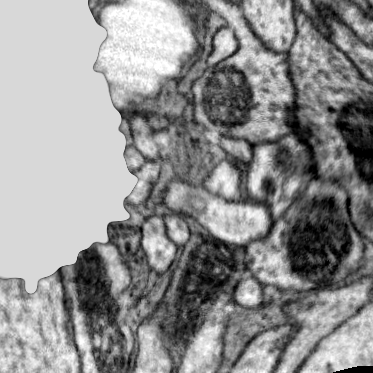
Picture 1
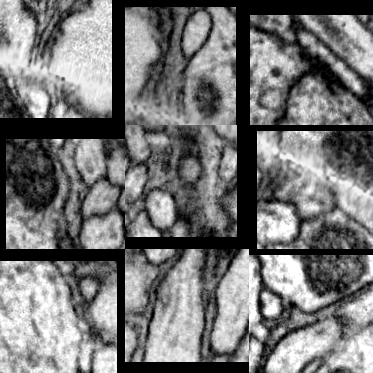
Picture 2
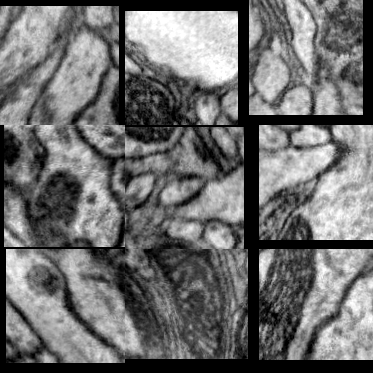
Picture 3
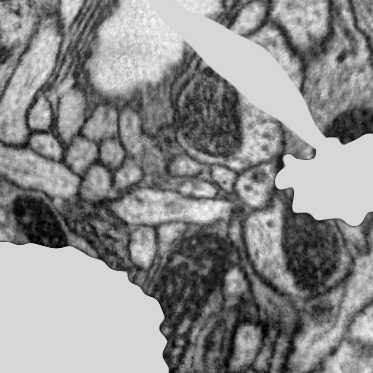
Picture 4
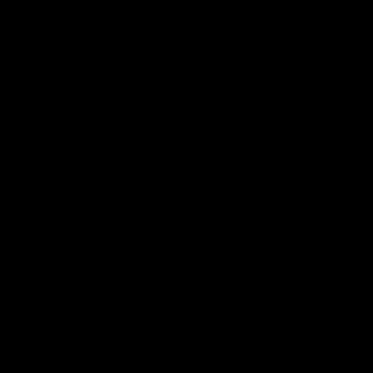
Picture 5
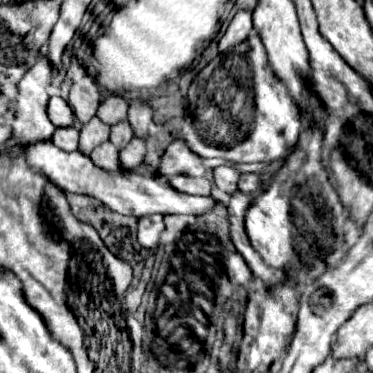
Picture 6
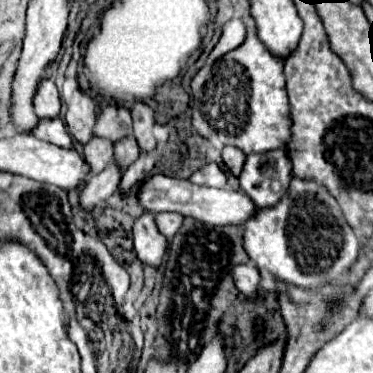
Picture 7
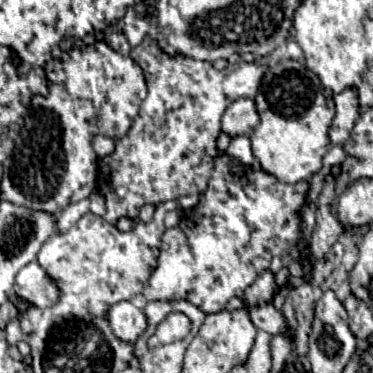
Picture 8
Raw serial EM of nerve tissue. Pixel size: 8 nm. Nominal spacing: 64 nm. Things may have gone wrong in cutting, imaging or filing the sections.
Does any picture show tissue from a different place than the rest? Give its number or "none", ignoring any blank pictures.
8

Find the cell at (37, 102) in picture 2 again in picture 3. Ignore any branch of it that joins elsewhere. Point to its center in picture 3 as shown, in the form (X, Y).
(311, 135)

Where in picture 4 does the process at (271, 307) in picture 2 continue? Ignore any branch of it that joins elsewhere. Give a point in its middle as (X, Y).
(235, 282)

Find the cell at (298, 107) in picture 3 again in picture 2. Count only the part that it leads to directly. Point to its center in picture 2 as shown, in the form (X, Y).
(9, 30)

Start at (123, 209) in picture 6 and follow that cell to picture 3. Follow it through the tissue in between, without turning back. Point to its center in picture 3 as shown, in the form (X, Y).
(234, 200)

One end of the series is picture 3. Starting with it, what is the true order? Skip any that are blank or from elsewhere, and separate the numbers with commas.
3, 6, 4, 7, 1, 2

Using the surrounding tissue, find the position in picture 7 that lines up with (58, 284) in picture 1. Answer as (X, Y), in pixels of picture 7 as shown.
(57, 293)

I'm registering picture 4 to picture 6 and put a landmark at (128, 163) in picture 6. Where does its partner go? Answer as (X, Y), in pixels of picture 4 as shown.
(121, 176)

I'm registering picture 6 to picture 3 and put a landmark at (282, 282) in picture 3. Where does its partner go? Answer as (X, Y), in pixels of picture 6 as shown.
(99, 297)

